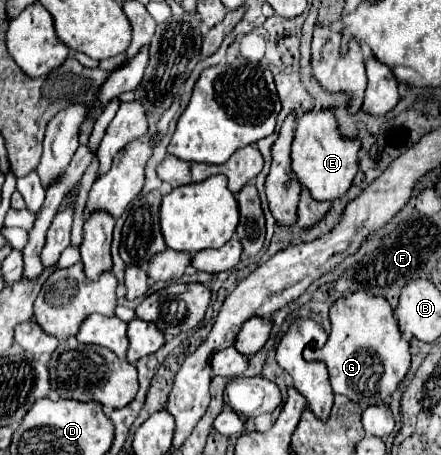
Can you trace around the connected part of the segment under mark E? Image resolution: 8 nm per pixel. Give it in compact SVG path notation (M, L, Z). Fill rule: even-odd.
M309 110L297 120L291 148L293 172L297 174L301 186L305 186L313 194L313 198L335 200L349 190L357 174L359 148L361 142L357 138L345 138L339 132L335 114L331 110Z

